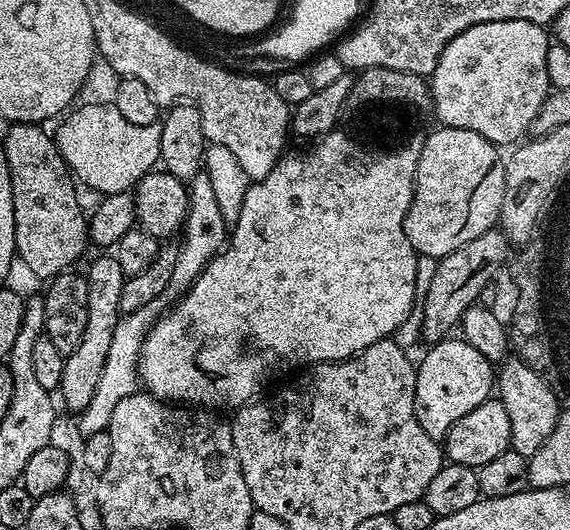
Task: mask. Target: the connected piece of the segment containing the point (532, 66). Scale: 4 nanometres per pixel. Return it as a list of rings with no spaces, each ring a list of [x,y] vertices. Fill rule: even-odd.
[[[512,20],[481,22],[460,32],[460,36],[456,36],[444,48],[444,52],[440,52],[440,60],[433,74],[429,75],[428,85],[432,111],[434,110],[441,125],[468,128],[499,148],[505,148],[509,142],[517,143],[523,137],[521,134],[533,127],[540,108],[552,93],[546,63],[548,48],[552,42],[549,37],[546,39],[542,35],[545,33],[518,34],[518,30],[520,30],[519,23]]]

